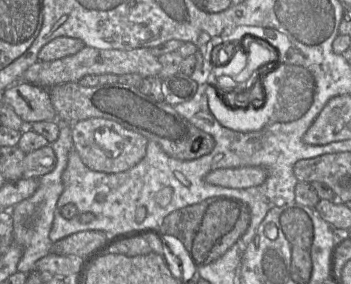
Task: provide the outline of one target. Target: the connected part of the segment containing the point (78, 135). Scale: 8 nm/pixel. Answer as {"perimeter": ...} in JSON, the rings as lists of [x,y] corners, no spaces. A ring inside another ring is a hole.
{"perimeter":[[[105,118],[75,122],[72,125],[72,141],[82,162],[89,169],[104,173],[119,173],[134,167],[144,158],[148,144],[148,139],[143,135]]]}

